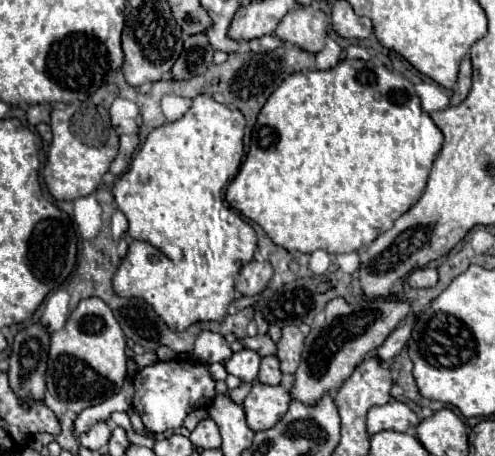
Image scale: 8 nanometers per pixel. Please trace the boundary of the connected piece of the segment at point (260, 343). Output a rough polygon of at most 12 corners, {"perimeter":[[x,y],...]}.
{"perimeter":[[270,335],[242,339],[244,347],[262,357],[276,355],[276,343]]}

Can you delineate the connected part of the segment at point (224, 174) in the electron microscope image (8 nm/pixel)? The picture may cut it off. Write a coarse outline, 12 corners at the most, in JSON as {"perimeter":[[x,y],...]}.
{"perimeter":[[198,95],[112,187],[114,275],[172,331],[222,321],[254,229],[246,119]]}

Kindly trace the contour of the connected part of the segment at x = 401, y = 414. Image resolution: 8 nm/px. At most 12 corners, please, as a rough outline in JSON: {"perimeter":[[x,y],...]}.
{"perimeter":[[390,399],[368,411],[368,435],[378,431],[412,433],[418,415]]}

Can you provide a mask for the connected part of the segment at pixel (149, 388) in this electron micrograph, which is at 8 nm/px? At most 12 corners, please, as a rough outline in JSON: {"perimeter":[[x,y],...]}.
{"perimeter":[[158,361],[134,375],[132,405],[154,433],[216,397],[208,367]]}

